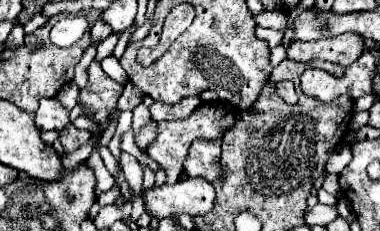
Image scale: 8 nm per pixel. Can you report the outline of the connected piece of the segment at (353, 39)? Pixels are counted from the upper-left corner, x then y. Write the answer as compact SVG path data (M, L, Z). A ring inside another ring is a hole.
M342 33L336 37L324 37L318 41L300 41L292 43L286 49L288 59L294 61L312 61L322 59L330 63L338 63L342 67L348 67L354 63L356 57L360 57L364 51L362 37L356 33Z

